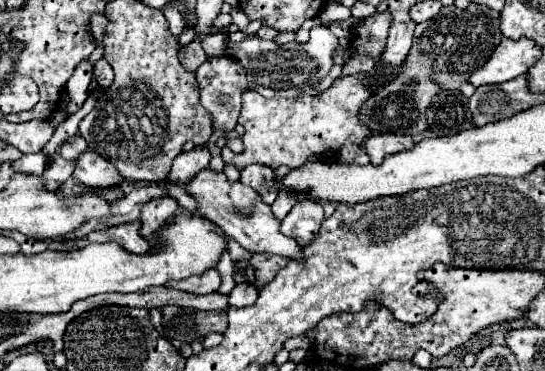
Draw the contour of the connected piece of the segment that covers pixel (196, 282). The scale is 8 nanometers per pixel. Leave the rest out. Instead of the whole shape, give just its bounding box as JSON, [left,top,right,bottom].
[165,268,219,294]

